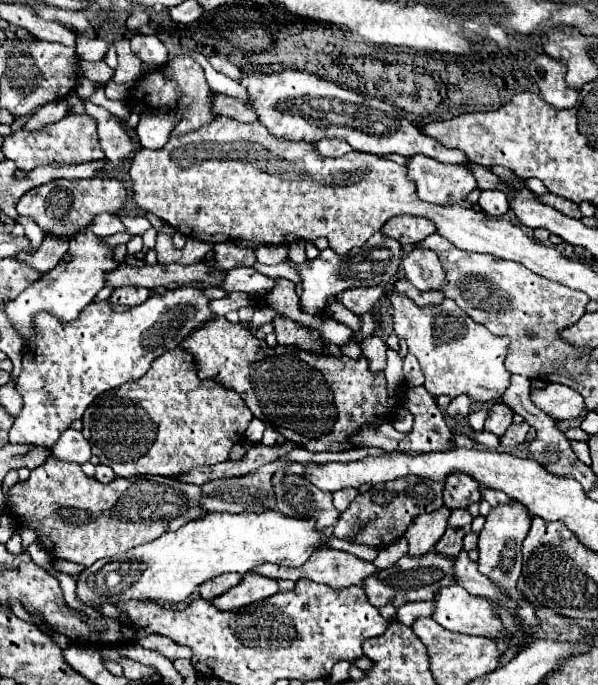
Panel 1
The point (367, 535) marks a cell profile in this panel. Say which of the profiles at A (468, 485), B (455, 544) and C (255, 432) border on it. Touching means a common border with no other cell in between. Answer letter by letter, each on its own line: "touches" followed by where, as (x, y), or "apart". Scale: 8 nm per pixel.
A: touches (442, 493)
B: apart
C: apart

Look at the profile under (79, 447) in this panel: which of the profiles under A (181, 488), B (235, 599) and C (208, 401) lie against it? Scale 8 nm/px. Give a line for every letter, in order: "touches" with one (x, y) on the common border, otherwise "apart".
A: touches (66, 460)
B: apart
C: touches (88, 442)

